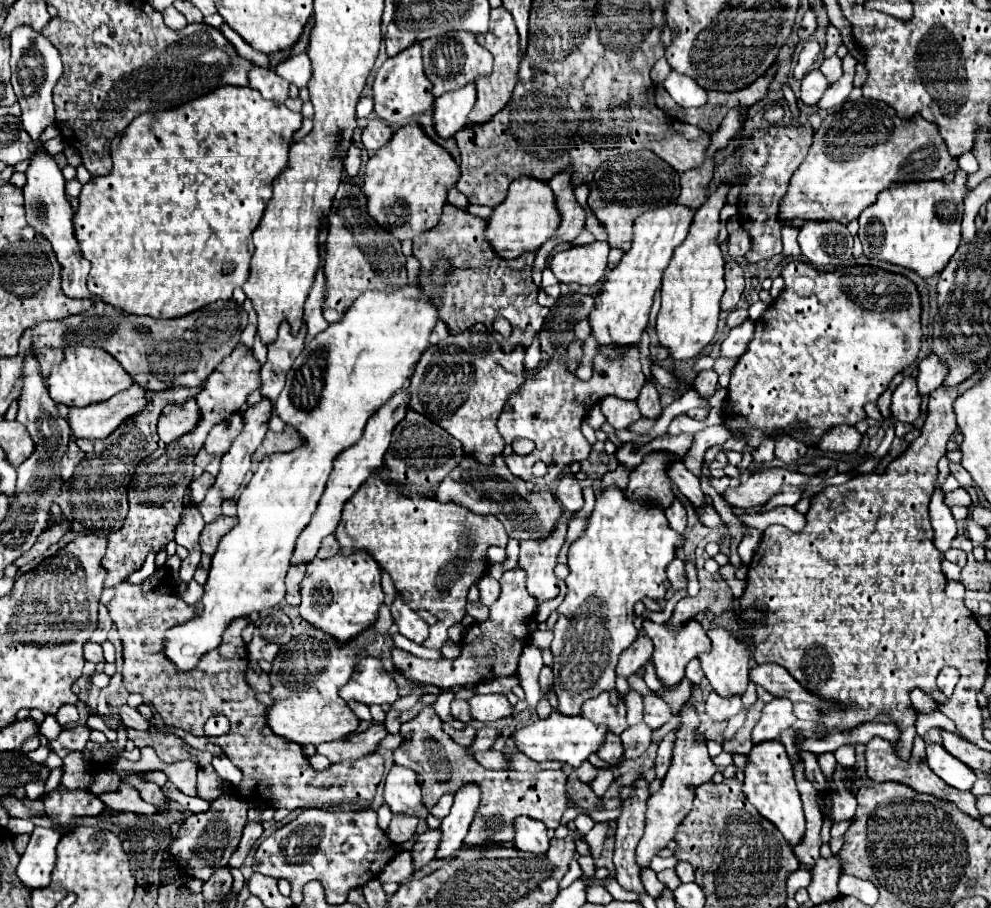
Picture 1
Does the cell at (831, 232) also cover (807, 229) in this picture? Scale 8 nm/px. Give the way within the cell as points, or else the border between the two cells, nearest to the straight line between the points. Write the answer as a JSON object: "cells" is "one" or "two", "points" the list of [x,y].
{"cells":"one","points":[[819,229]]}

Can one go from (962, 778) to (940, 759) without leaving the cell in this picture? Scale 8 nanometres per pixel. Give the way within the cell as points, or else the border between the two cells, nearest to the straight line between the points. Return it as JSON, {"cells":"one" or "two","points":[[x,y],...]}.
{"cells":"one","points":[[951,767]]}

